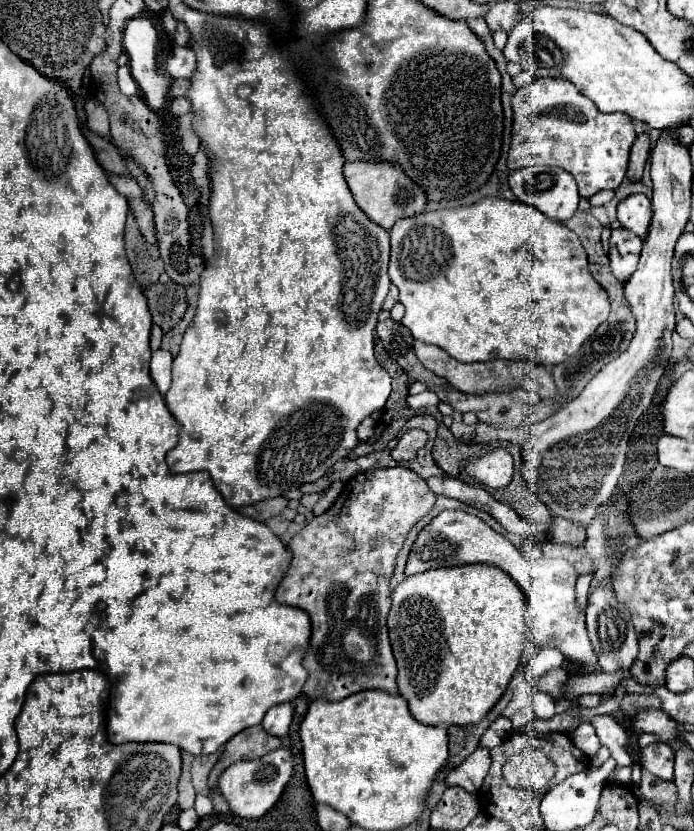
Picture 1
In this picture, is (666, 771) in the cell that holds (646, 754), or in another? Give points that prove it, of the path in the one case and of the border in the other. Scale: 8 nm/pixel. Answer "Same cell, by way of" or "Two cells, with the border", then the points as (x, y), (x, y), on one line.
Same cell, by way of (663, 771)

